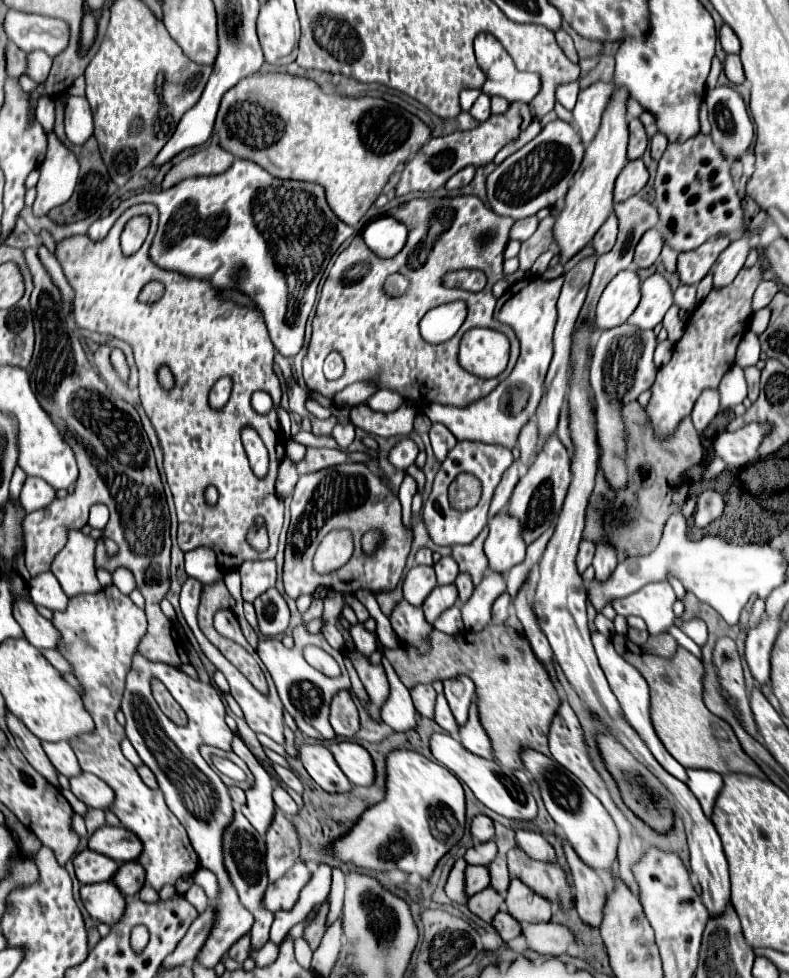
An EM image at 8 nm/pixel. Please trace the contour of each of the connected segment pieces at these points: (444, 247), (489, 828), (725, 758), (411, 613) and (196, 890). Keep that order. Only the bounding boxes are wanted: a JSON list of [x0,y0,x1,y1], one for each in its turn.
[[305,196,525,406],[471,814,495,842],[613,634,767,780],[391,600,431,646],[185,884,209,912]]

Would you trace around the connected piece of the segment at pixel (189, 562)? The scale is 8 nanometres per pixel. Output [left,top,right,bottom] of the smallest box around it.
[185,546,223,584]

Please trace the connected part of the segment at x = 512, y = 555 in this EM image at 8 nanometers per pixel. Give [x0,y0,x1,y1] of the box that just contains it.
[485,512,527,574]

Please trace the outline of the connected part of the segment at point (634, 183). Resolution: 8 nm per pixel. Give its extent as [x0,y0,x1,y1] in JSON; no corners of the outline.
[615,160,649,202]

